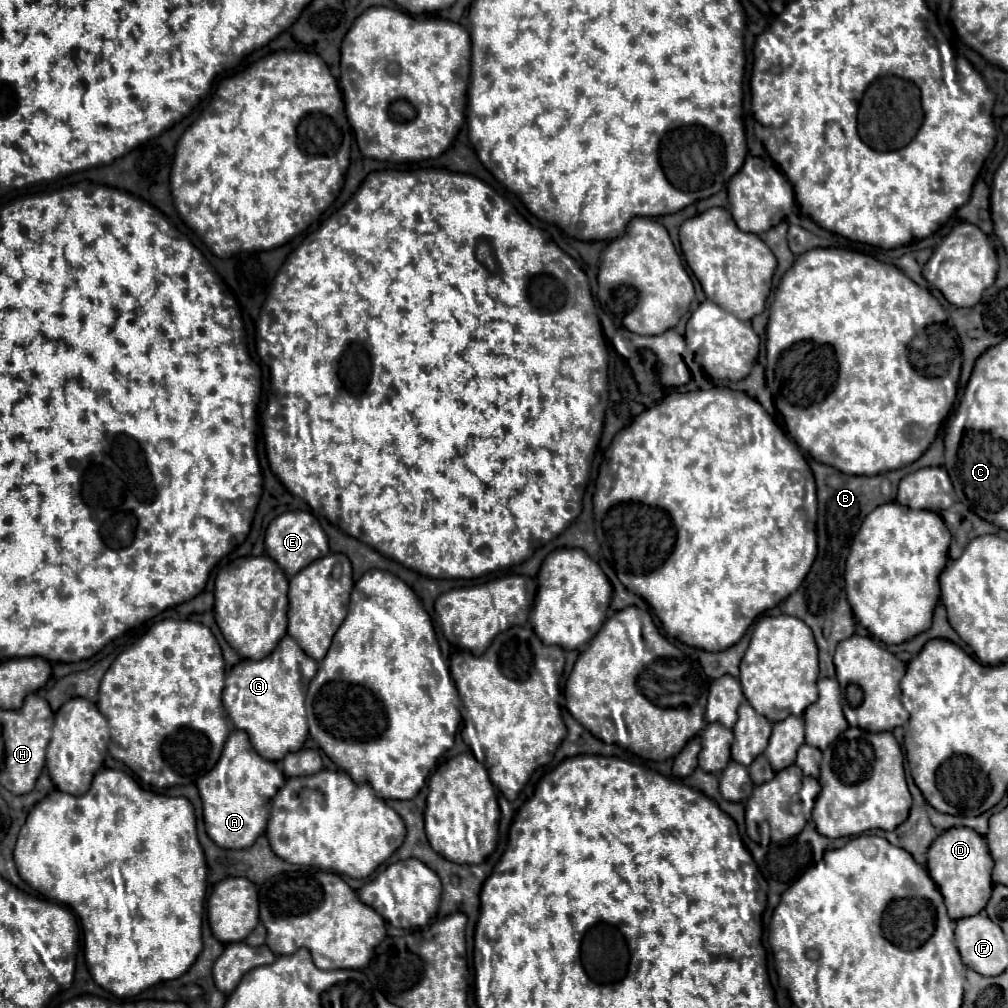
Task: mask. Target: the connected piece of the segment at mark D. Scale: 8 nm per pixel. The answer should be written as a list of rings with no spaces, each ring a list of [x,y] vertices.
[[[951,828],[943,832],[929,848],[927,870],[931,880],[943,894],[947,912],[953,920],[979,914],[991,898],[993,858],[987,850],[985,838],[971,828]]]

